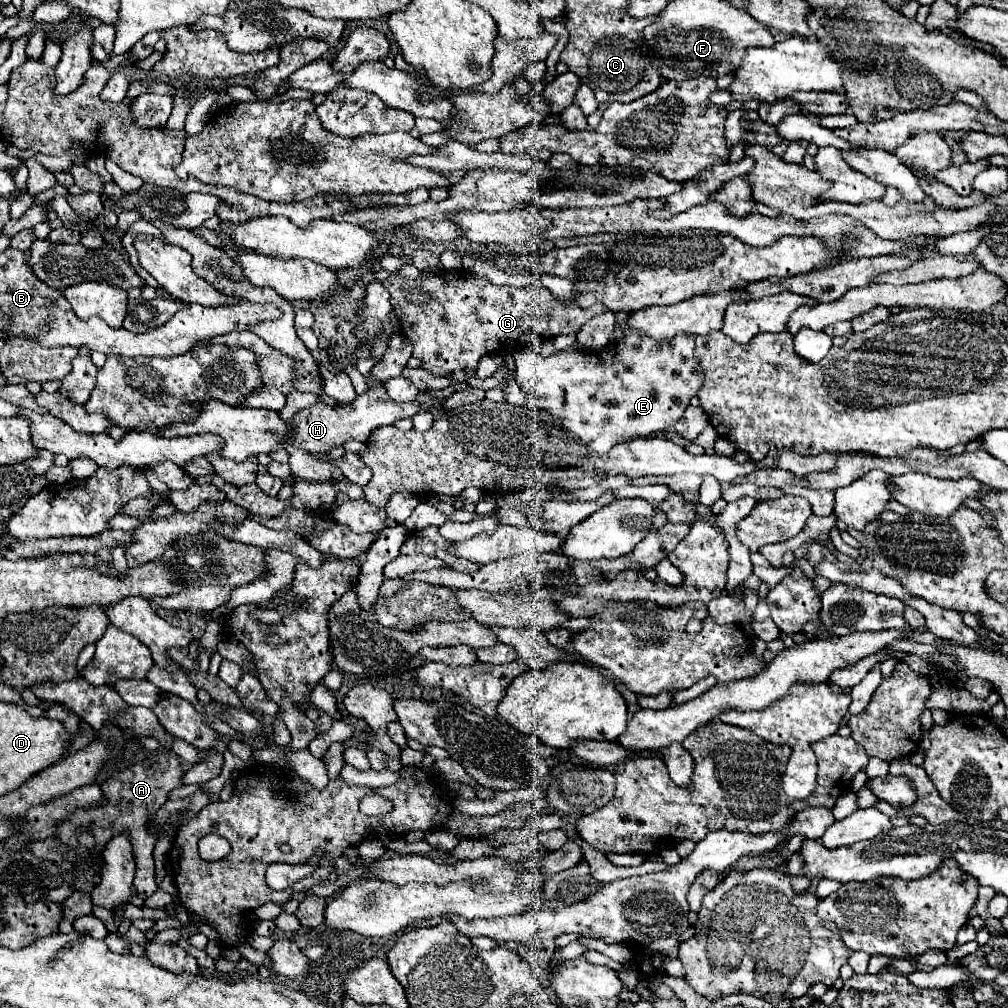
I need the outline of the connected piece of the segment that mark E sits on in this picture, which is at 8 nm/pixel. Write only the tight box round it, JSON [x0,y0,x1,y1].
[515,312,703,452]

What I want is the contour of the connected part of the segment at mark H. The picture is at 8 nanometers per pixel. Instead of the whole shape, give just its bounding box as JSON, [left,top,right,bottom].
[287,384,443,452]

